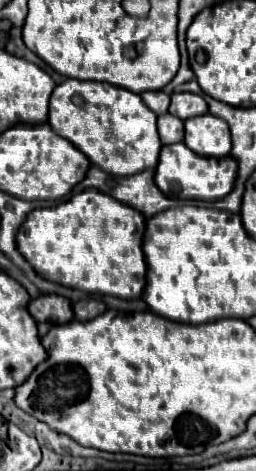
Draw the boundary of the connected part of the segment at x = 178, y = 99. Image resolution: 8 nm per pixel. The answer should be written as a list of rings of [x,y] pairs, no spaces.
[[[173,93],[169,113],[185,121],[189,117],[207,113],[207,103],[201,95],[195,95],[195,93]]]

